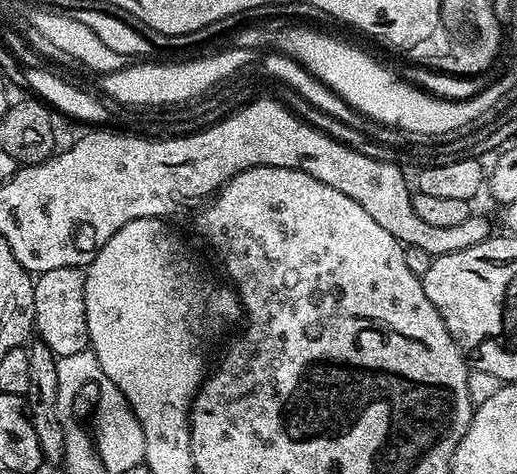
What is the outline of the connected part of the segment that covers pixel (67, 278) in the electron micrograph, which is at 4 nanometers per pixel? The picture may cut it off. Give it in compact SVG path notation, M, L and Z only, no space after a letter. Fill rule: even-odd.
M74 266L43 271L35 280L33 291L35 332L39 340L44 342L57 358L85 351L89 346L86 306L84 305L85 288L85 272Z

